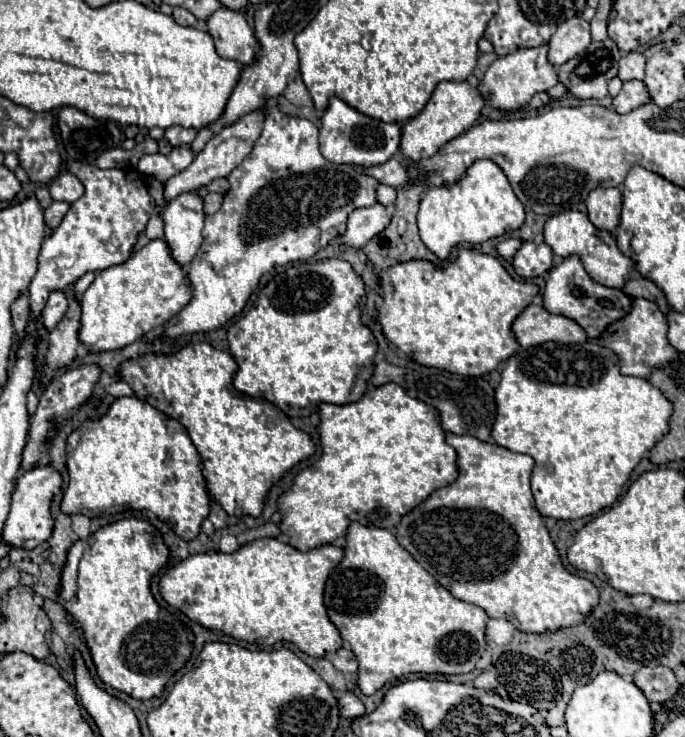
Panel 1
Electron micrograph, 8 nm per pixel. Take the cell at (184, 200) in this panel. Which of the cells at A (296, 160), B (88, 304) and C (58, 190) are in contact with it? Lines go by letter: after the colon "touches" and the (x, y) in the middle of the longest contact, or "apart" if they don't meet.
A: touches (200, 243)
B: touches (172, 255)
C: apart

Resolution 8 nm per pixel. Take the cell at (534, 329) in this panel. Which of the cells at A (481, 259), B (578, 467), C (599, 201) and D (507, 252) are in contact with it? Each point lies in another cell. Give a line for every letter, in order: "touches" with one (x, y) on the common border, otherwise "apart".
A: touches (512, 323)
B: touches (554, 342)
C: apart
D: apart

